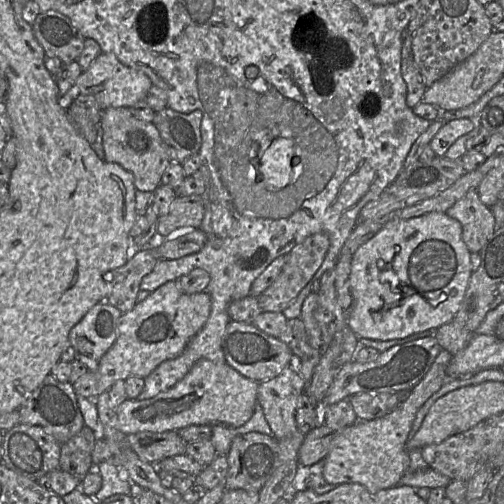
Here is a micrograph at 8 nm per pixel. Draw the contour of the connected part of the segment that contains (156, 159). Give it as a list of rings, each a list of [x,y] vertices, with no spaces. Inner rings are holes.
[[[107,108],[102,111],[99,126],[103,133],[104,160],[131,172],[136,190],[153,193],[172,162],[155,125],[136,118],[129,108]]]

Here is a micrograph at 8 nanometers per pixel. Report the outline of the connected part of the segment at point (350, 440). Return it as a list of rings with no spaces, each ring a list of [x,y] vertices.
[[[441,350],[424,378],[407,393],[401,403],[387,415],[374,420],[358,420],[345,427],[331,442],[324,458],[323,477],[335,486],[344,483],[358,483],[371,493],[398,485],[410,466],[406,448],[408,434],[412,428],[417,410],[437,392],[448,379],[446,368],[452,355]]]

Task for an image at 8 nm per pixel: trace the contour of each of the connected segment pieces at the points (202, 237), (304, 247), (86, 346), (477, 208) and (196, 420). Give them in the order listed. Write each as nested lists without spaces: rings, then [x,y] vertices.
[[[183,228],[165,237],[165,241],[157,249],[160,259],[179,259],[184,256],[199,252],[207,242],[207,236],[201,229]]]
[[[317,233],[307,237],[296,245],[286,257],[285,264],[276,281],[262,292],[258,297],[259,306],[263,312],[283,312],[297,298],[300,291],[308,284],[312,284],[313,292],[319,291],[319,280],[312,280],[317,270],[321,267],[326,253],[330,247],[330,241],[326,234]]]
[[[107,302],[94,305],[69,332],[69,343],[75,351],[75,359],[83,363],[87,370],[95,372],[102,356],[111,348],[117,338],[118,319],[122,315]]]
[[[477,189],[469,190],[445,213],[460,222],[462,239],[471,253],[479,252],[496,229],[494,214],[481,202]]]
[[[207,359],[197,361],[188,374],[169,390],[146,400],[127,399],[120,404],[117,415],[117,429],[125,435],[139,432],[179,431],[192,425],[229,425],[238,427],[244,425],[253,415],[257,405],[257,389],[259,383],[241,375],[229,364],[216,364]]]

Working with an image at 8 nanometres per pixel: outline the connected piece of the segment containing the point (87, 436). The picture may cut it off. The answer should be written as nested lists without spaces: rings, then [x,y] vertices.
[[[84,426],[78,434],[61,444],[59,469],[82,481],[90,472],[97,438],[97,432]]]

